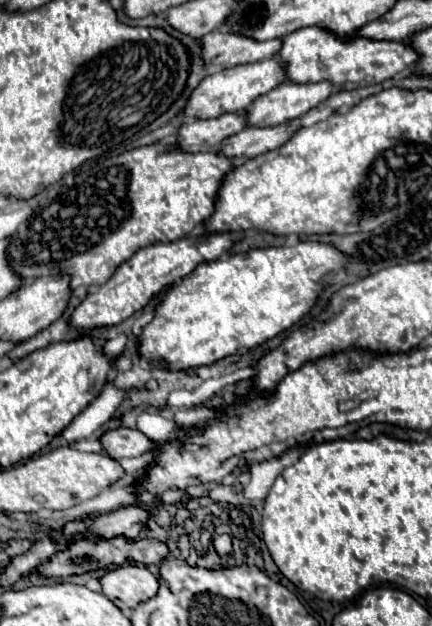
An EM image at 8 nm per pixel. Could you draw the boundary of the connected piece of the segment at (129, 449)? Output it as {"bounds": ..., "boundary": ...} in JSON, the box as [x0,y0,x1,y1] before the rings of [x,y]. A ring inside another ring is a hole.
{"bounds":[100,427,154,459],"boundary":[[[126,427],[106,431],[106,433],[100,437],[100,443],[102,443],[102,447],[106,449],[106,453],[108,453],[112,459],[140,457],[140,455],[152,451],[152,445],[154,445],[154,443],[152,443],[144,433],[140,433],[138,429],[126,429]]]}

